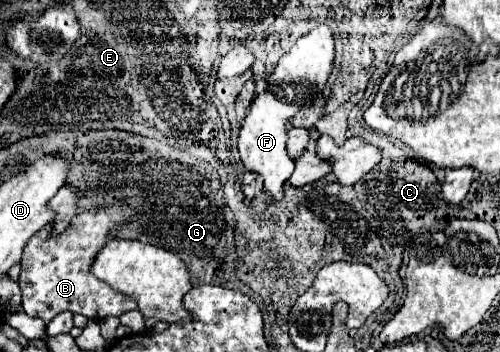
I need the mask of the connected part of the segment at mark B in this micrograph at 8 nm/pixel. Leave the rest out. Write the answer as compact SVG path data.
M115 201L109 207L97 207L95 211L79 213L61 235L49 235L51 225L45 225L41 231L37 231L29 239L29 245L25 245L21 259L19 287L23 291L21 307L25 313L49 323L63 311L81 313L87 319L101 321L105 317L119 317L125 311L137 309L133 297L109 289L109 285L91 273L91 263L97 253L105 247L107 241L113 239L113 233L119 231L123 223L129 223L135 217L137 211L127 201Z

